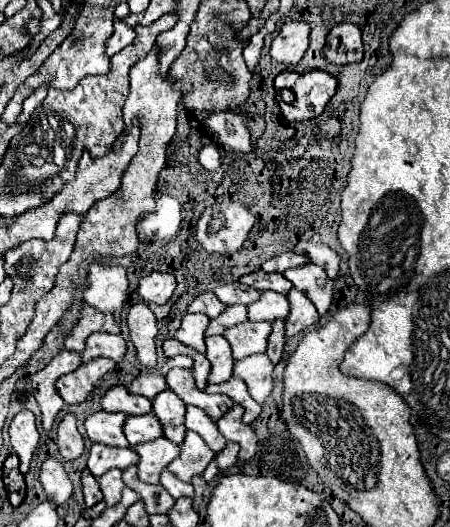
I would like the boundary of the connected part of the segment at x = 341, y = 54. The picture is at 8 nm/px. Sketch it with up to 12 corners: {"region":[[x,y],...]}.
{"region":[[337,24],[323,48],[333,64],[361,62],[361,28]]}

